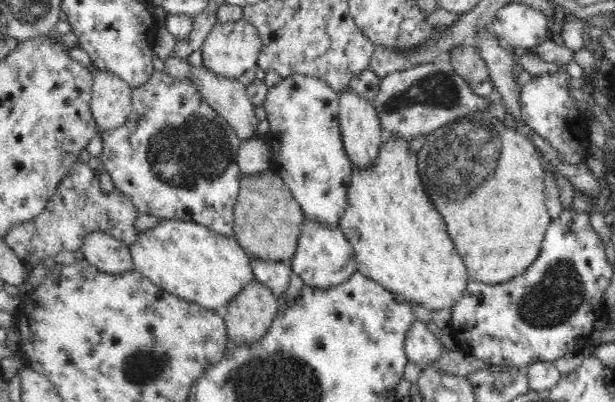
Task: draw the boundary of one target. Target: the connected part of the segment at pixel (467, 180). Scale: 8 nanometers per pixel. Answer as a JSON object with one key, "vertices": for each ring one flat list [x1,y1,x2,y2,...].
{"vertices":[[487,110,475,111,469,116,436,129,425,137,426,142,417,153,420,180,429,197,433,193,441,195,441,197,433,195,431,203,449,225,448,234,463,258,468,279,497,285,511,281,527,271,541,251,545,231,552,220,545,205,543,163,536,147,515,128,496,119,495,115]]}

